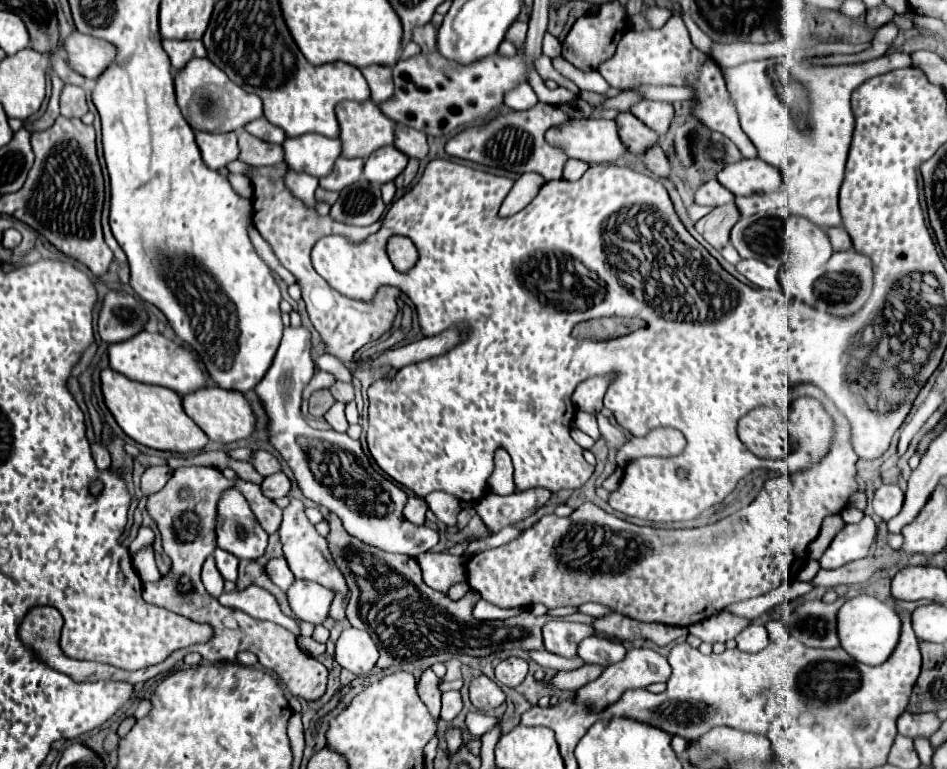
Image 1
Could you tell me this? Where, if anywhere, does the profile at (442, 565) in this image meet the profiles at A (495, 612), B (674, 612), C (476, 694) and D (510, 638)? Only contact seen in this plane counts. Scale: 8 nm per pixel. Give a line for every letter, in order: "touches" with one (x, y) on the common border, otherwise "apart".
A: apart
B: touches (465, 569)
C: apart
D: touches (424, 581)

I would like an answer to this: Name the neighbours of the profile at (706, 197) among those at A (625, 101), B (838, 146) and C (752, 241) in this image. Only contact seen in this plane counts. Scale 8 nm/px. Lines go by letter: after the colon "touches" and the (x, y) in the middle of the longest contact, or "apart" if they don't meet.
A: apart
B: apart
C: apart

